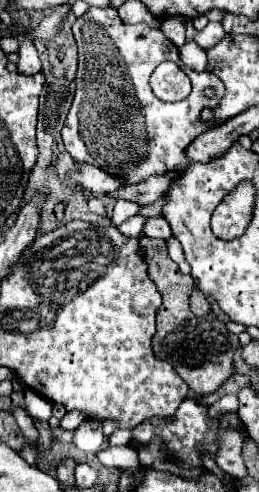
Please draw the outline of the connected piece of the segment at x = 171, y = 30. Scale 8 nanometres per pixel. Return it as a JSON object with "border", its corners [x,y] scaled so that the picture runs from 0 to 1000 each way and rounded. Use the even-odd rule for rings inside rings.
{"border":[[[703,35],[629,39],[618,59],[656,83],[672,83],[680,96],[703,96],[718,87],[718,59],[710,59],[710,39]]]}

